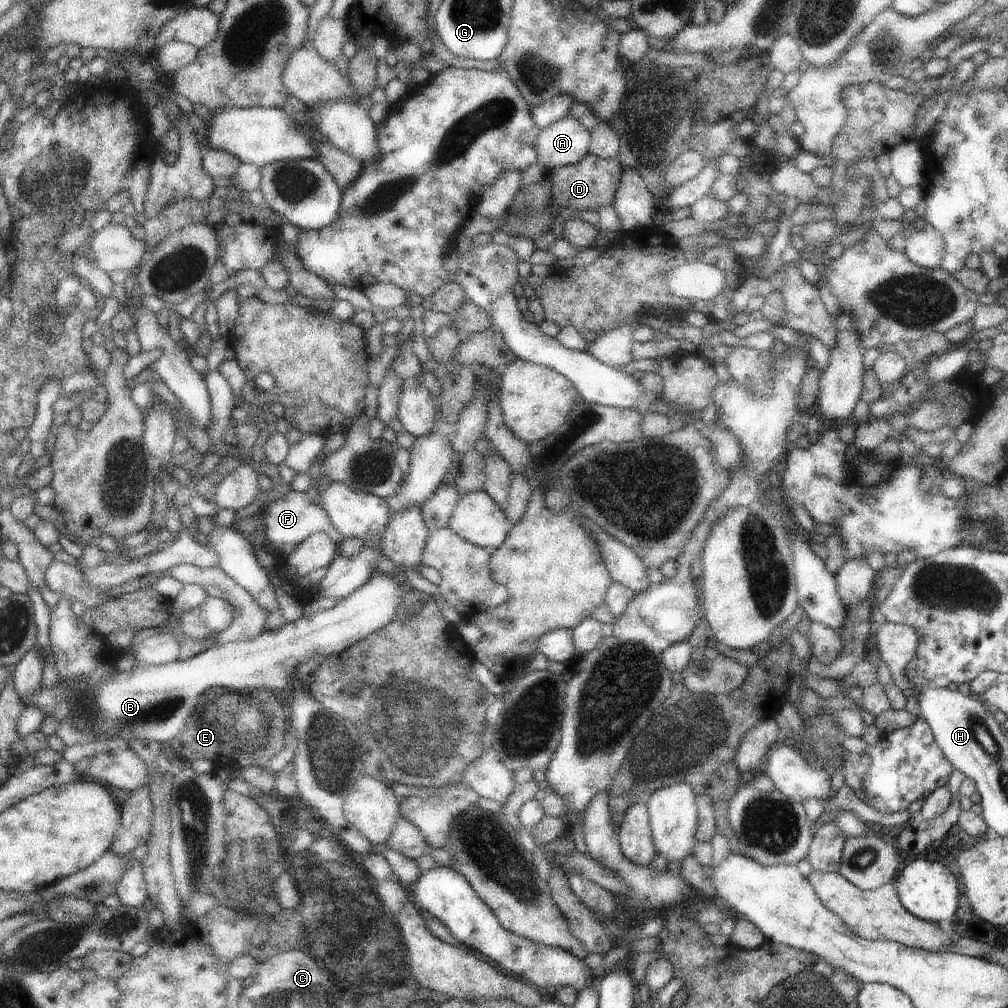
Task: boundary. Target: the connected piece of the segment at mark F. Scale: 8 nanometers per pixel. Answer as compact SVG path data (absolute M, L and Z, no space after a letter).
M290 489L281 498L267 502L262 508L266 540L274 551L284 552L286 556L290 556L306 537L320 531L331 535L336 542L340 542L345 537L336 530L327 511L321 505L312 502L304 491Z

